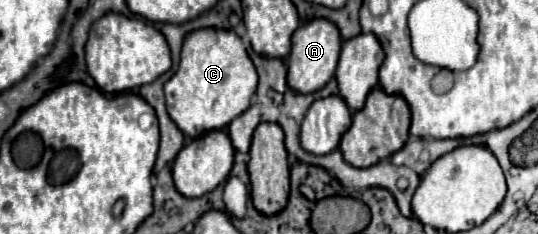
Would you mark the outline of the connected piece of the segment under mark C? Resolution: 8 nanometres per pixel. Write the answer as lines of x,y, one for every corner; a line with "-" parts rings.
218,28
194,30
184,38
176,74
164,84
168,114
190,138
198,138
210,130
224,130
250,106
256,84
256,68
236,32

